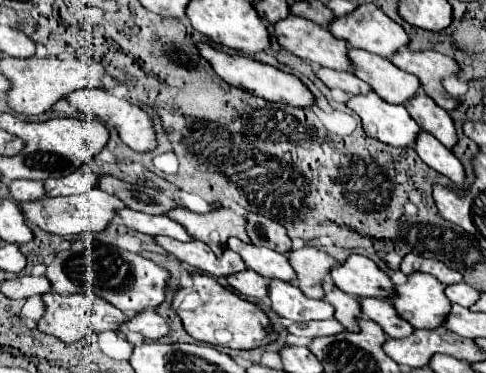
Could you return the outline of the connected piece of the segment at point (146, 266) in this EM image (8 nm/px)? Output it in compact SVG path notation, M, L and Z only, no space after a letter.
M90 236L90 246L88 238L74 242L74 254L72 250L60 250L56 254L56 260L48 264L46 278L52 282L52 290L58 294L98 294L124 314L134 316L144 310L154 310L166 300L170 272L144 256L120 250Z

